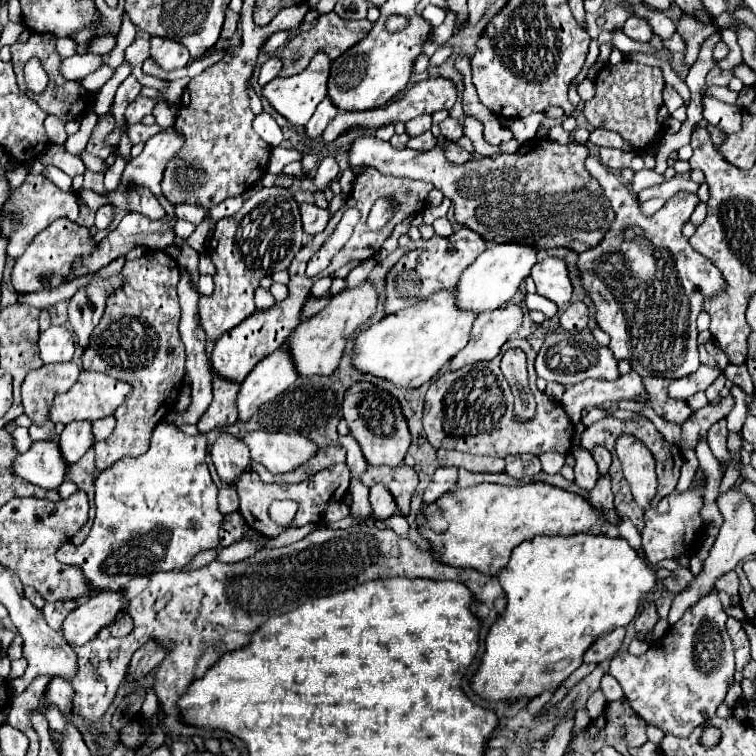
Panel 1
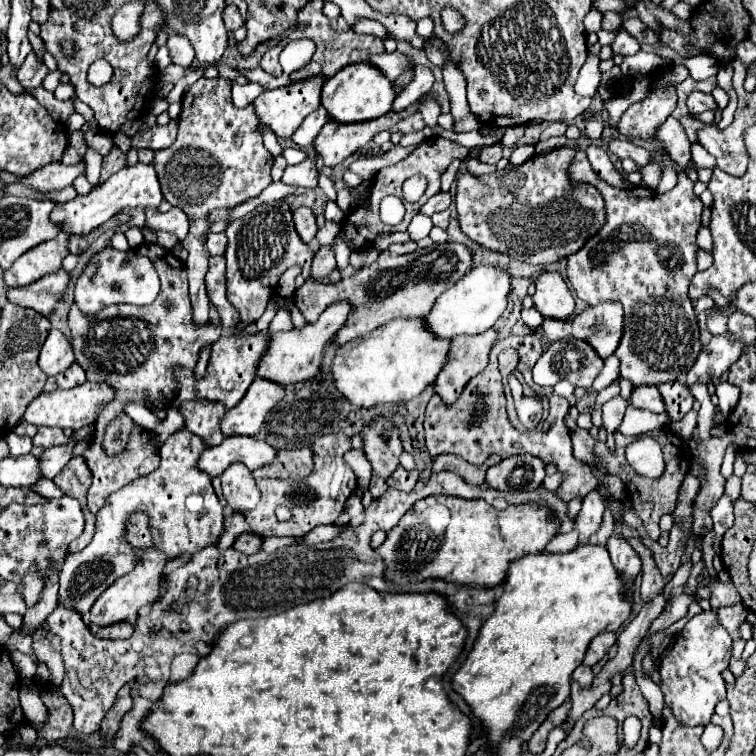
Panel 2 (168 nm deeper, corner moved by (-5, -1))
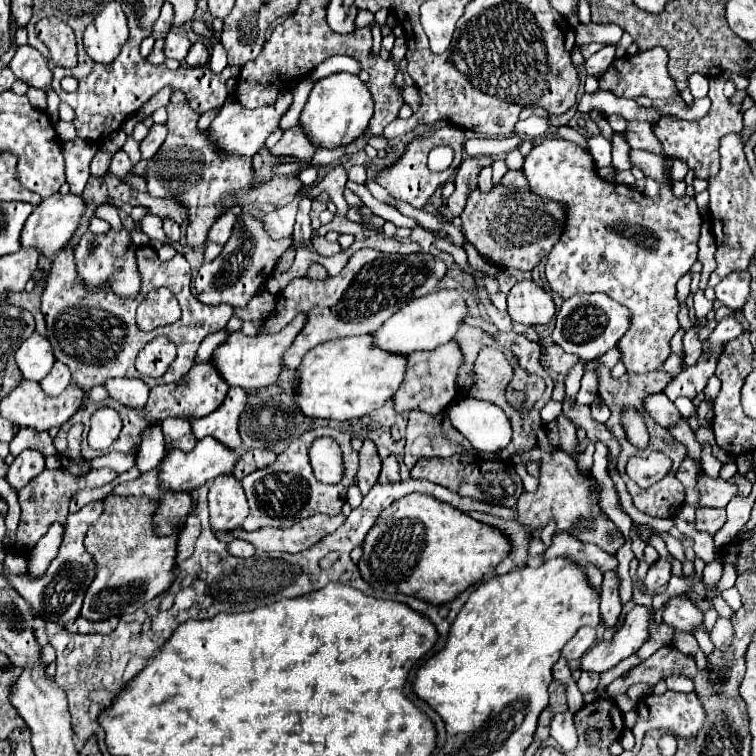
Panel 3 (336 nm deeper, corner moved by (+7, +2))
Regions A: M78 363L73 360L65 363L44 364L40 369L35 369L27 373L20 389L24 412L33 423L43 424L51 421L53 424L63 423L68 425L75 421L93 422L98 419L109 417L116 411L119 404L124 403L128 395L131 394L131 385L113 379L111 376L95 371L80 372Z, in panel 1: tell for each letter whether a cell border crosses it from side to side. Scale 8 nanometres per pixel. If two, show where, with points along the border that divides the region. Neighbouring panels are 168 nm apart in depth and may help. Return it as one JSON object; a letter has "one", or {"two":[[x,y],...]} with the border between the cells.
{"A":{"two":[[80,372],[65,392],[57,394],[50,401],[47,408],[48,420]]}}

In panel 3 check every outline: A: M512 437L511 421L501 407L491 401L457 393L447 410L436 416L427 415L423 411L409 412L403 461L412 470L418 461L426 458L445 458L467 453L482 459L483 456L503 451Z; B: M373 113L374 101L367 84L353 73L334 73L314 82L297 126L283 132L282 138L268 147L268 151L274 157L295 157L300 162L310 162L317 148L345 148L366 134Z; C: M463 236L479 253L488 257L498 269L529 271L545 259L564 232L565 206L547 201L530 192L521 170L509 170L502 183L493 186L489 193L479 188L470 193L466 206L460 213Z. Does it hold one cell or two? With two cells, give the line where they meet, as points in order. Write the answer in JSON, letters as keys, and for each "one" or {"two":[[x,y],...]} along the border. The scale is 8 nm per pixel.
{"A":{"two":[[447,410],[446,413],[451,425],[469,443],[477,455]]},"B":{"two":[[297,126],[306,137],[316,148]]},"C":"one"}

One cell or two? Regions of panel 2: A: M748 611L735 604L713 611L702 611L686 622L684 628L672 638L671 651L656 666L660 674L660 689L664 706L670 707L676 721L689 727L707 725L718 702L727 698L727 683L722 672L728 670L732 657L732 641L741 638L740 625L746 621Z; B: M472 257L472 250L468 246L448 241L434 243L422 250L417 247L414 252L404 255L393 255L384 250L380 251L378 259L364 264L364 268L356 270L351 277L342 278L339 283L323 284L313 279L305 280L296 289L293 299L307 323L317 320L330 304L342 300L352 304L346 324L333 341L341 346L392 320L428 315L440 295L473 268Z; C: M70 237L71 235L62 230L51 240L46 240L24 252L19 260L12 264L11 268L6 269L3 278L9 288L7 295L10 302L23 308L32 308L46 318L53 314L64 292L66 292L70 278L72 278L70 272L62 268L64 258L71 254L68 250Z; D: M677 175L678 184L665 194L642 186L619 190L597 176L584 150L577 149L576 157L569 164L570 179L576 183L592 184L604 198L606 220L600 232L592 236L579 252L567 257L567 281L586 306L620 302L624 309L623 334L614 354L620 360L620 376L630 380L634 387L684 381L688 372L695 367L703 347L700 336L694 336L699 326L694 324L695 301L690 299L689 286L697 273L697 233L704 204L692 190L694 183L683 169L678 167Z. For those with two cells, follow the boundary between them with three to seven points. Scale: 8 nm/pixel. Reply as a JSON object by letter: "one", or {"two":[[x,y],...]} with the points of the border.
{"A":{"two":[[716,610],[716,617],[732,640]]},"B":"one","C":{"two":[[61,268],[44,275],[26,286],[9,288]]},"D":"one"}

